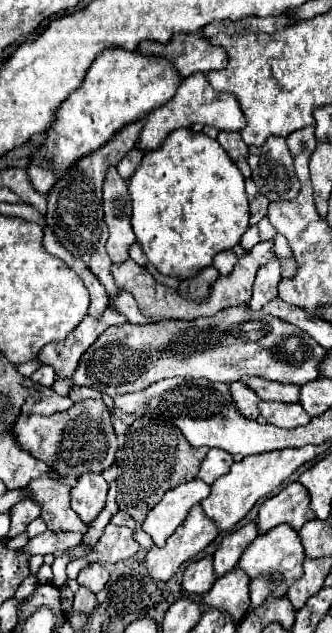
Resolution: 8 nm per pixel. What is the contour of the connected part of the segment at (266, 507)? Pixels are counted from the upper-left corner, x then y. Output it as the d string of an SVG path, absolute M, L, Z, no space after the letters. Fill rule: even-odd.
M291 482L287 488L283 488L273 498L267 498L259 506L259 518L257 526L259 532L265 534L267 530L287 522L293 526L293 530L299 532L299 528L315 518L315 512L309 506L311 498L307 488L301 482Z

